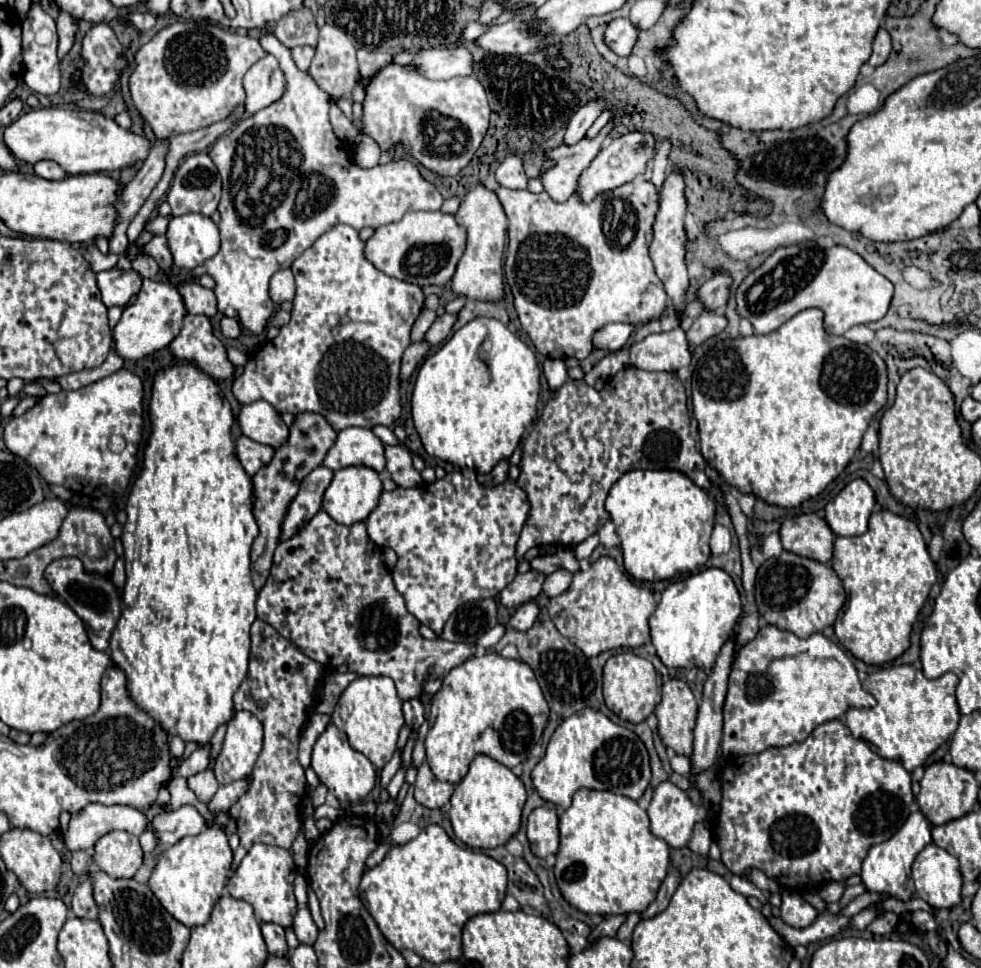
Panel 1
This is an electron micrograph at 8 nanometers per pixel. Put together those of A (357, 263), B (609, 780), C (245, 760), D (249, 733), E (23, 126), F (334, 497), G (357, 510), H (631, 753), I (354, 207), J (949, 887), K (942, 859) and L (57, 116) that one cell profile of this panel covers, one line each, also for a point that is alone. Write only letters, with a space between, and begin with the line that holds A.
A
B H
C D
E L
F G
I
J K

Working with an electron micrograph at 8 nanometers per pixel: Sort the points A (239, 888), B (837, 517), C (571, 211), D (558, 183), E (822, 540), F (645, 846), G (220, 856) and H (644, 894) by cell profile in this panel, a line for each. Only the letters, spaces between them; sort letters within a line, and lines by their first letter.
A
B
C
D
E
F H
G

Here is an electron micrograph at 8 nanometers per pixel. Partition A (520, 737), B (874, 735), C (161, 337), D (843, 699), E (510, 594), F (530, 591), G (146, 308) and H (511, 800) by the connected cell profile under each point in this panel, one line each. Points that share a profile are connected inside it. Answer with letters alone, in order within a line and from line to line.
A
B
C G
D
E F
H

